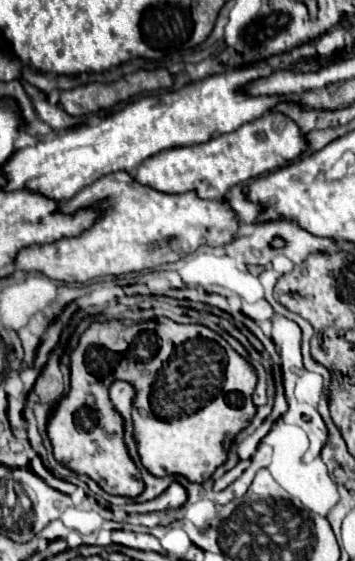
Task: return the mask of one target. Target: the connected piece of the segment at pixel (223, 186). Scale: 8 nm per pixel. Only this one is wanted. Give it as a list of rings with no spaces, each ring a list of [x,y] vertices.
[[[268,112],[230,134],[220,134],[194,146],[170,148],[146,158],[146,162],[138,166],[136,180],[168,194],[196,190],[200,198],[222,200],[232,186],[278,170],[306,150],[308,138],[300,126],[282,112]]]

